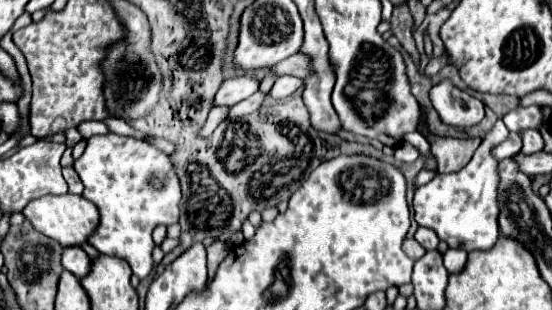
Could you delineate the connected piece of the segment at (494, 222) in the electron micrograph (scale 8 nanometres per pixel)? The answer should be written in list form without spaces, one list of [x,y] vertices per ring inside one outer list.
[[[502,119],[496,121],[492,131],[482,139],[480,147],[476,149],[470,163],[460,169],[458,173],[436,173],[436,177],[416,189],[414,193],[414,213],[416,221],[422,227],[434,229],[442,241],[448,243],[448,247],[462,247],[464,251],[476,251],[484,247],[492,247],[500,233],[498,233],[498,201],[496,201],[496,189],[498,189],[498,173],[496,165],[498,161],[490,155],[490,149],[504,141],[508,137],[508,129]]]

